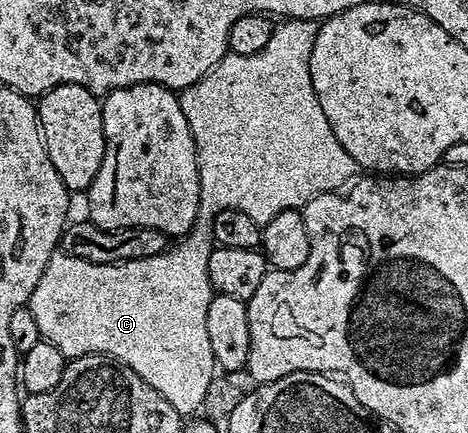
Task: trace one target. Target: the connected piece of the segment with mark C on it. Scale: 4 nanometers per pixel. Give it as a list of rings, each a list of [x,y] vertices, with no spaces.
[[[285,19],[274,28],[271,39],[267,39],[267,47],[263,51],[255,51],[255,55],[239,55],[238,53],[227,52],[219,63],[203,79],[199,79],[191,87],[180,90],[179,107],[183,107],[183,116],[187,118],[187,127],[191,127],[195,147],[197,148],[197,166],[199,167],[199,211],[197,221],[193,225],[193,230],[185,234],[176,242],[177,245],[159,255],[151,255],[143,259],[131,259],[130,261],[120,261],[114,265],[104,265],[103,263],[87,263],[87,259],[79,259],[75,255],[64,251],[58,251],[51,255],[43,275],[39,275],[39,283],[35,283],[35,291],[30,295],[27,308],[31,315],[35,315],[35,323],[39,327],[42,338],[50,341],[55,347],[59,347],[61,354],[66,359],[74,357],[86,357],[89,353],[103,353],[106,357],[112,357],[114,361],[122,361],[131,371],[135,371],[175,411],[182,415],[200,410],[205,403],[207,389],[215,376],[215,362],[211,351],[211,339],[207,339],[207,307],[211,307],[215,296],[215,290],[211,279],[207,275],[207,259],[211,259],[211,251],[215,247],[213,239],[213,220],[219,211],[234,209],[243,211],[247,215],[256,217],[262,222],[275,219],[279,211],[291,211],[292,209],[304,209],[305,204],[315,195],[320,193],[331,193],[348,186],[354,180],[359,167],[347,151],[343,151],[343,143],[335,139],[335,131],[331,131],[331,123],[327,123],[327,115],[323,115],[323,107],[319,107],[319,95],[315,95],[315,87],[311,87],[311,47],[315,47],[315,35],[319,25],[316,21],[294,21]]]

